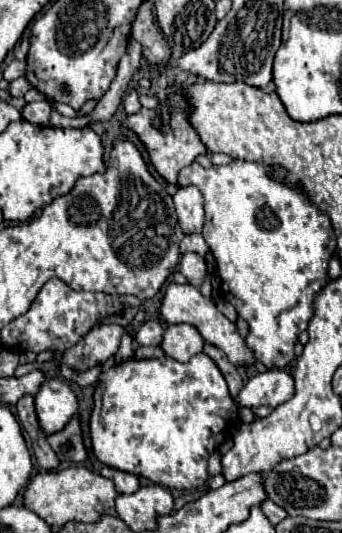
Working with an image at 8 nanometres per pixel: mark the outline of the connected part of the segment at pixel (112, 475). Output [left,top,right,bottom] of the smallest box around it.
[101,467,141,495]

